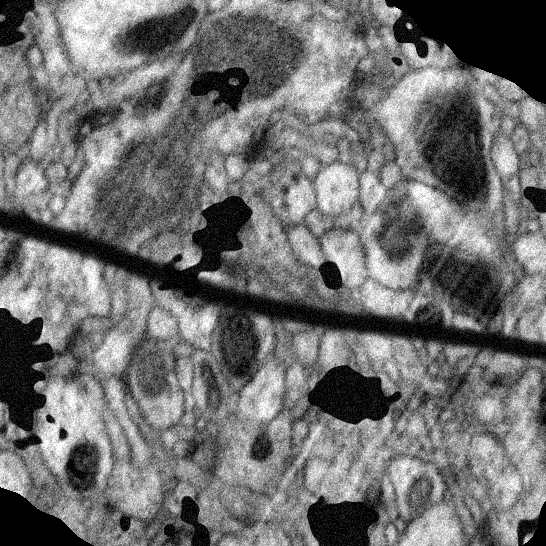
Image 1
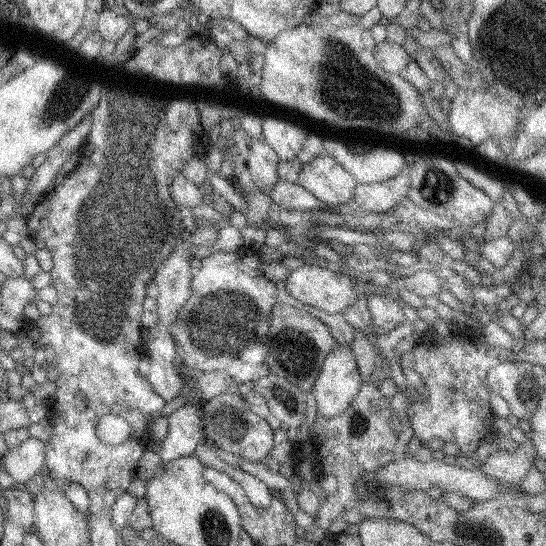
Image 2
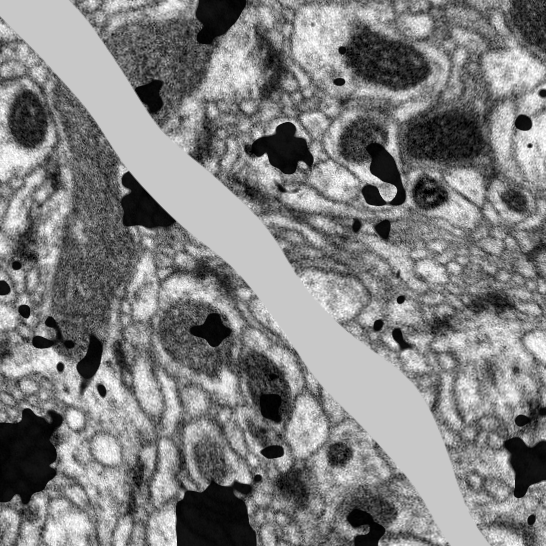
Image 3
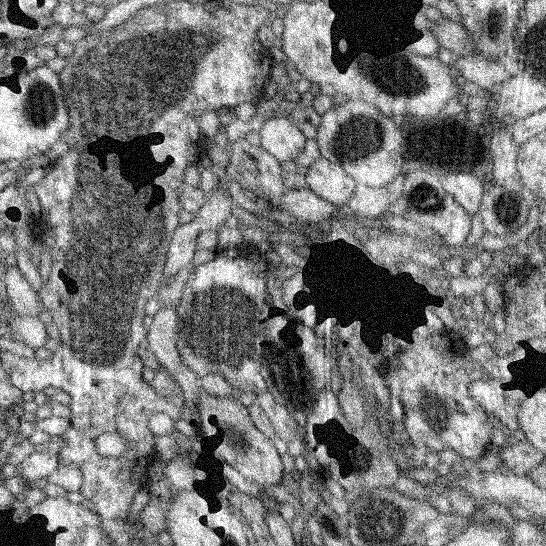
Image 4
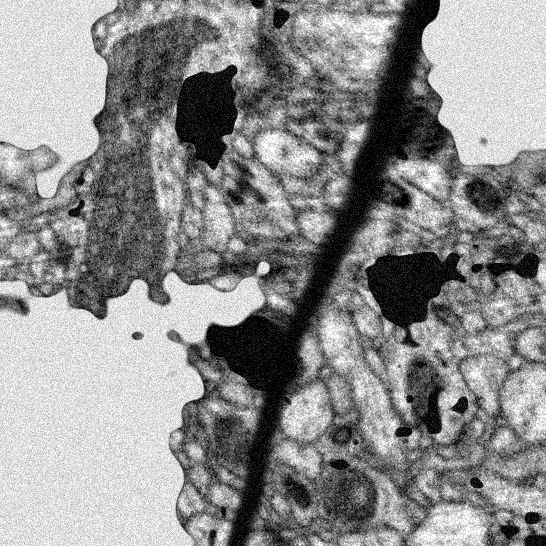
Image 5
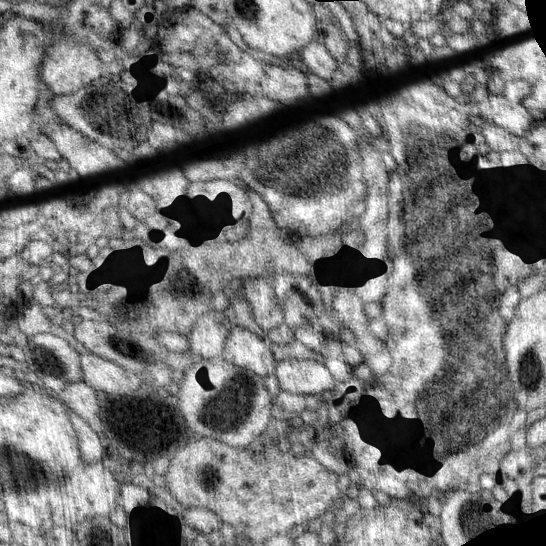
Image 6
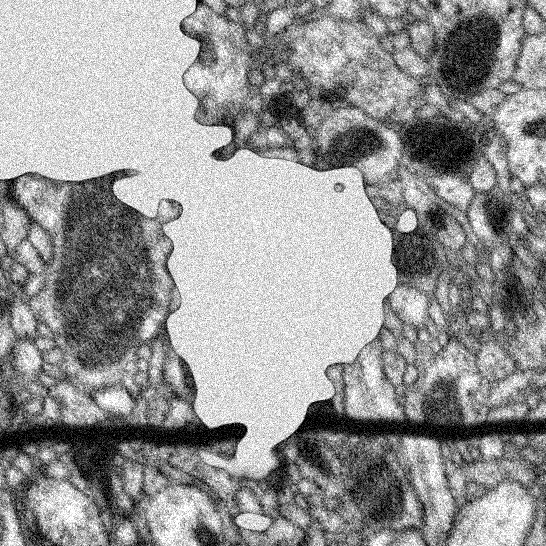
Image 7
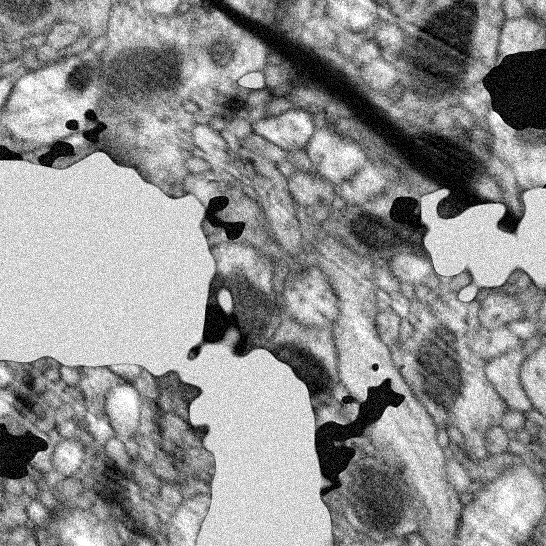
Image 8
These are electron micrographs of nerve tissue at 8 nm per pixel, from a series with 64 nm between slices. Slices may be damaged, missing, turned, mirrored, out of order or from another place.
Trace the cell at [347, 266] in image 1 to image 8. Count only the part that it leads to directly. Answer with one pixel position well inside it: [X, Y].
[331, 158]

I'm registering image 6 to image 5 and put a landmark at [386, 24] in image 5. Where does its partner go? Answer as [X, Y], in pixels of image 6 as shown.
[278, 524]

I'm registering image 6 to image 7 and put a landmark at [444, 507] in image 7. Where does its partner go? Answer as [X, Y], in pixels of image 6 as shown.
[47, 123]

